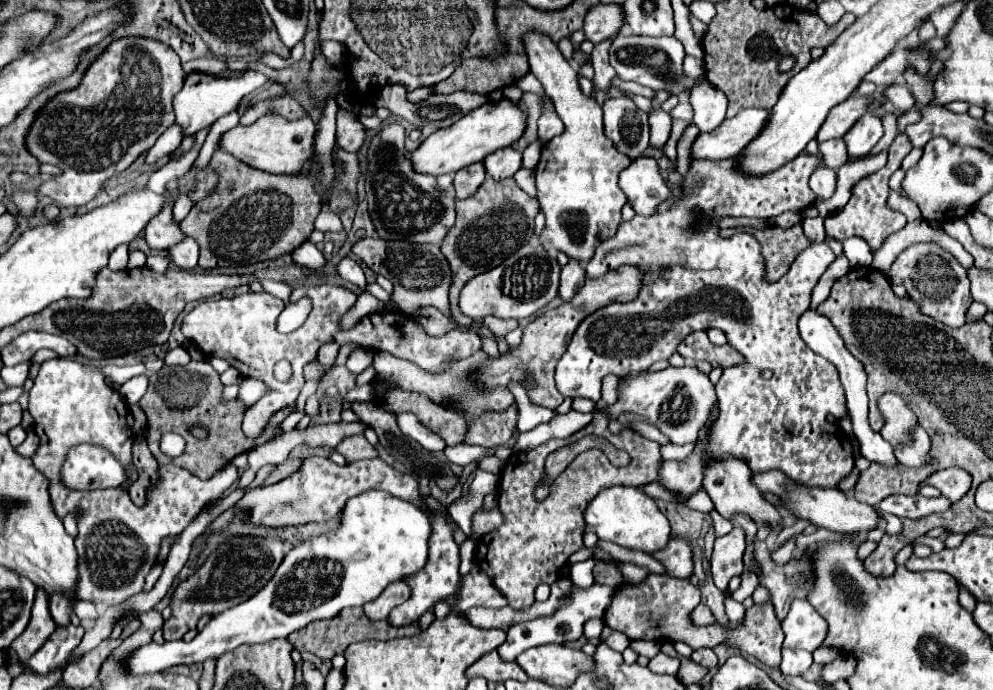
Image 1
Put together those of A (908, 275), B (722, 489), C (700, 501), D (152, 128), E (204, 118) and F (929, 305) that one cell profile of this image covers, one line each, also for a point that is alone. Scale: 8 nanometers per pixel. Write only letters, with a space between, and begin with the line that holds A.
A F
B
C
D
E

